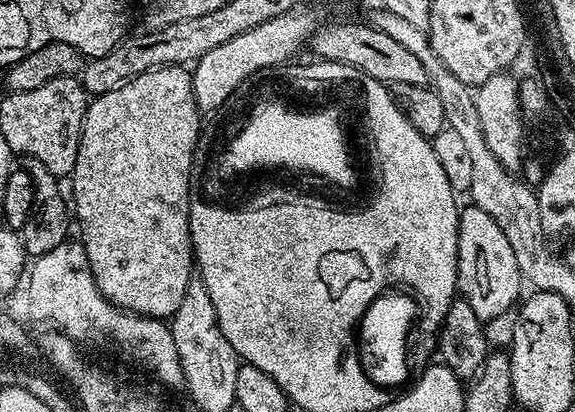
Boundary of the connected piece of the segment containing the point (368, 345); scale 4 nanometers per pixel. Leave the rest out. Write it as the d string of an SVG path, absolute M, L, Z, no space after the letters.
M386 292L362 313L362 321L356 331L358 357L362 359L364 372L376 384L391 388L407 385L406 377L410 374L410 366L406 363L410 358L410 329L416 326L414 306L415 299L409 293Z

